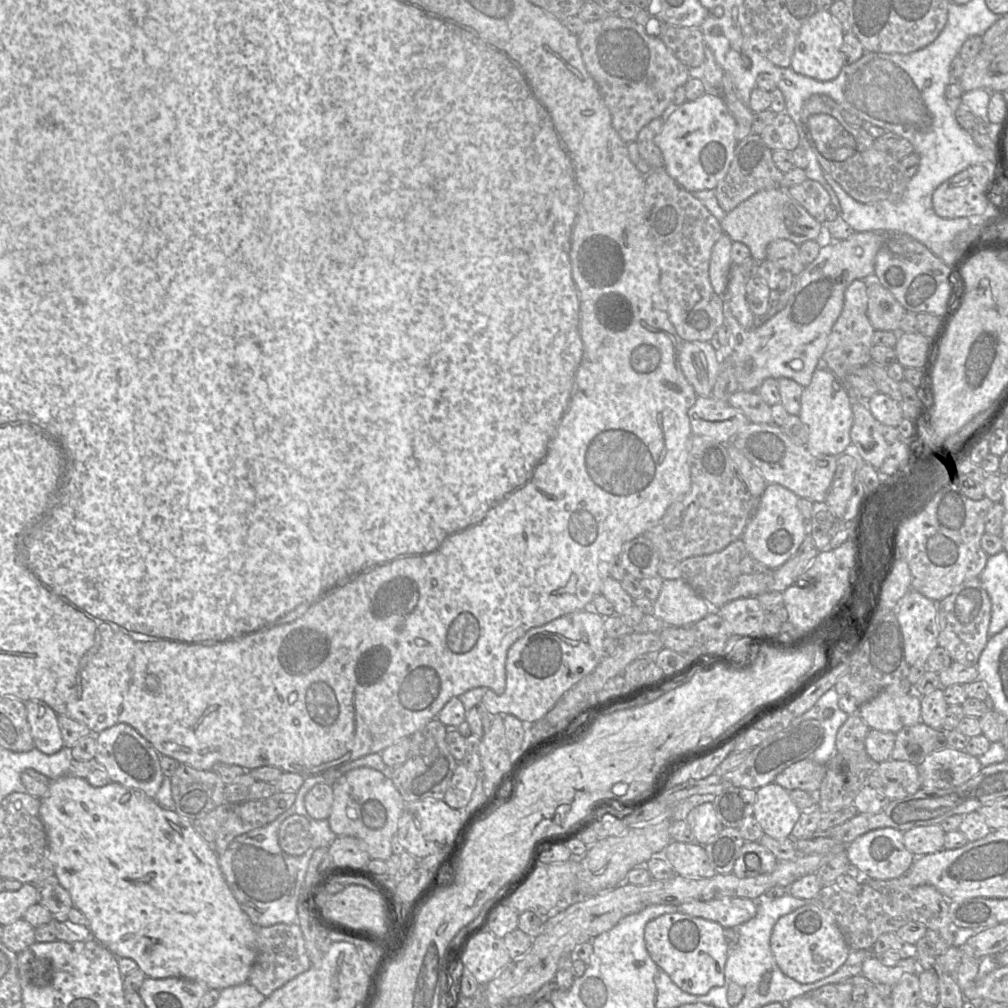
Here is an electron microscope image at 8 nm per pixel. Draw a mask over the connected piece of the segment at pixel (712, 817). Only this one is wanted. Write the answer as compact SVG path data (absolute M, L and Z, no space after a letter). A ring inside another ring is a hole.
M712 802L702 803L691 809L685 817L695 841L699 844L707 844L723 828L718 819Z

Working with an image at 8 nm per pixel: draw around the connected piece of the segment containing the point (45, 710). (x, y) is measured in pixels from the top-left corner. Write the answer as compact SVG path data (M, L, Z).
M41 700L24 703L34 746L47 755L59 752L64 743L55 711Z

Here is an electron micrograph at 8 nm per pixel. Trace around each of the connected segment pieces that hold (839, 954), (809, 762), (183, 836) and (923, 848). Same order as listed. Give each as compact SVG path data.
M815 902L778 919L771 934L771 950L782 972L800 984L811 984L832 975L851 951L832 915Z
M808 757L784 769L775 777L774 782L788 791L801 789L816 794L825 774L826 765Z
M67 774L51 780L46 795L41 799L40 818L48 838L54 873L59 884L71 896L73 906L81 911L90 924L93 938L117 958L134 960L146 977L153 979L181 978L206 984L209 989L222 990L244 984L257 955L257 927L242 910L228 887L219 866L218 854L194 829L192 821L181 817L175 810L163 808L155 799L136 788L117 782L102 787L91 786L86 779Z
M940 824L919 826L903 833L904 845L915 857L944 849L945 831Z

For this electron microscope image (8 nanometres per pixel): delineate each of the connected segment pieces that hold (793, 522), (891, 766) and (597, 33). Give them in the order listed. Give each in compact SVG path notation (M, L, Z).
M767 484L741 539L748 553L768 568L776 569L799 548L806 536L806 520L798 509L799 497L780 484Z
M892 759L876 765L866 784L890 800L911 796L922 788L916 764Z
M617 14L586 22L578 35L578 44L587 71L592 76L608 107L612 125L625 143L636 141L640 130L653 119L666 116L678 87L685 86L691 78L691 70L683 64L662 42L652 37L632 19Z

